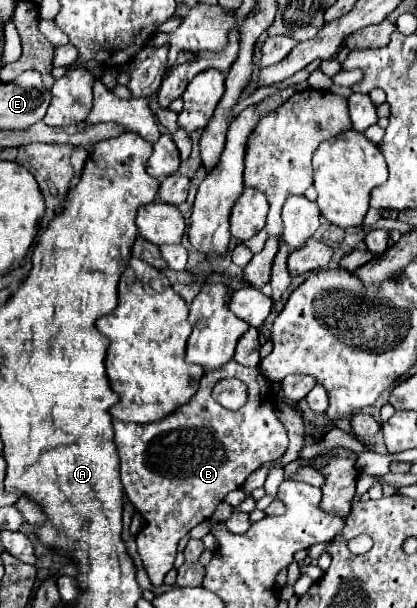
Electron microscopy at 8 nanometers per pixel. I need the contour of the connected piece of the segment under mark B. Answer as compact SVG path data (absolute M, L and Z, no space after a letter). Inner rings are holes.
M228 361L226 365L222 365L222 369L214 369L206 373L190 405L180 407L176 413L164 417L158 423L138 425L138 423L114 421L114 433L116 433L114 441L120 453L124 491L144 519L144 525L136 535L136 547L138 547L136 551L154 587L160 587L164 581L164 575L174 567L178 541L184 535L188 535L192 527L210 519L218 503L222 503L230 491L240 489L252 471L256 471L264 463L270 463L282 457L288 447L288 435L284 425L276 417L276 409L270 397L270 385L266 377L262 377L258 369L238 365L236 361ZM226 377L236 377L248 385L248 401L240 411L224 409L220 403L212 399L212 387Z

